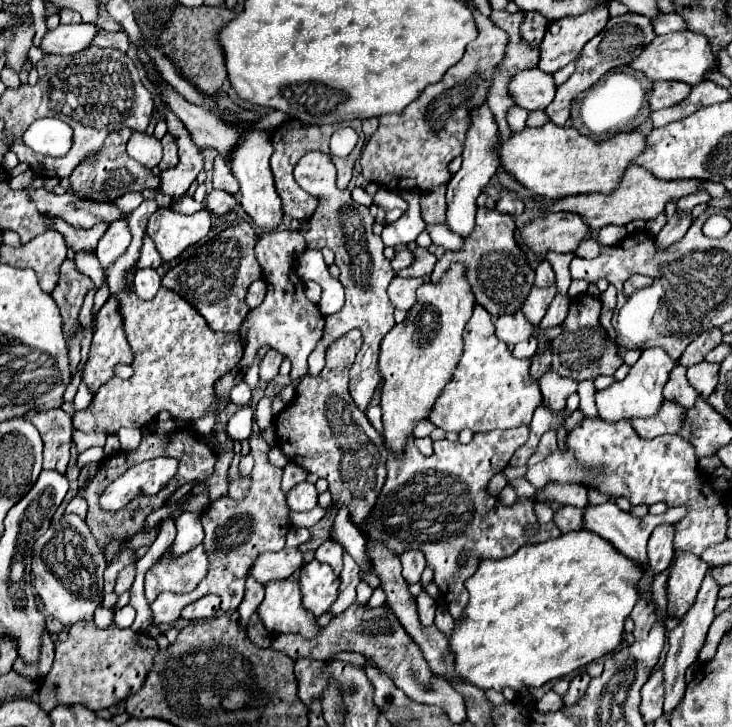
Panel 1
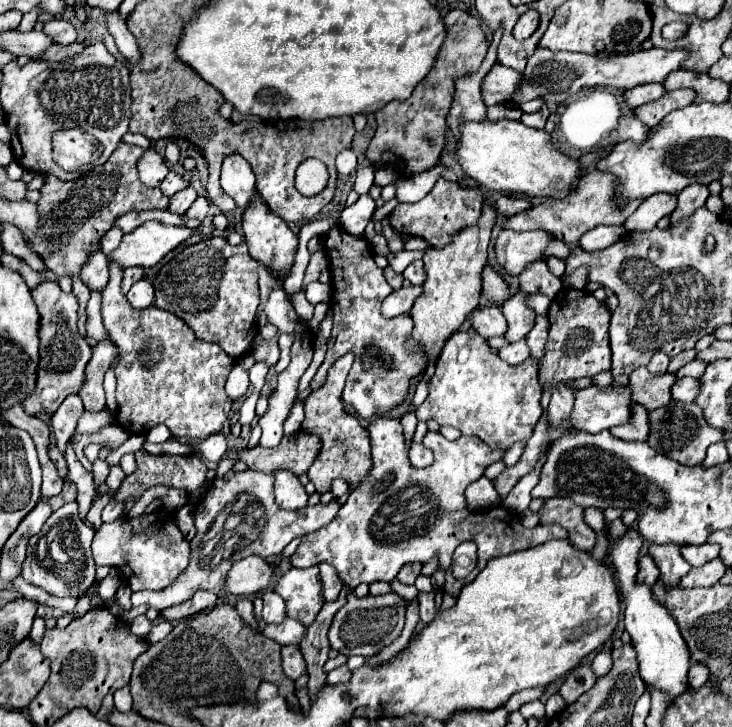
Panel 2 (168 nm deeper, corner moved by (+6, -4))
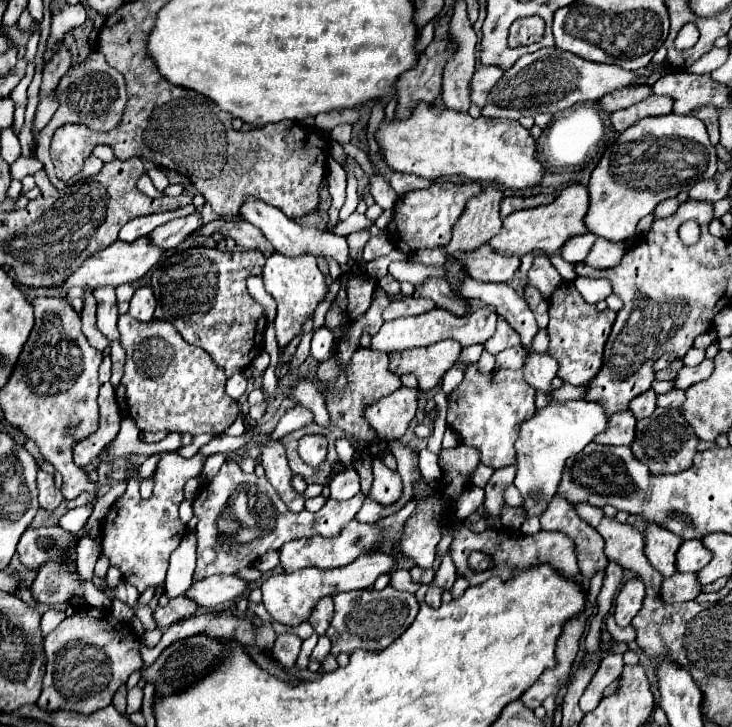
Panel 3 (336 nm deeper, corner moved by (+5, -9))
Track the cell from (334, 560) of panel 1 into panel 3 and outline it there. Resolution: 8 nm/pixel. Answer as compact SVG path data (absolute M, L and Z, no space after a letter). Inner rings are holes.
M323 597L317 603L313 615L309 617L309 623L313 625L313 629L315 629L317 635L323 635L327 631L329 623L331 623L331 617L333 617L333 599L331 597Z

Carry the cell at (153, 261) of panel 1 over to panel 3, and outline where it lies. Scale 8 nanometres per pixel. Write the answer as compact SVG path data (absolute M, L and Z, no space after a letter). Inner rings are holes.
M129 283L129 285L119 285L117 287L117 303L119 303L119 313L127 313L127 309L129 309L129 301L131 301L131 297L133 297L133 285Z

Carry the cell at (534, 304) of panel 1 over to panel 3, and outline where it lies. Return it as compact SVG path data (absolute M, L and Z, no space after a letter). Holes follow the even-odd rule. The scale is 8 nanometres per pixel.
M499 317L497 331L495 331L495 335L489 341L485 341L485 349L489 353L497 355L499 351L509 349L509 347L517 347L517 345L521 345L521 339L517 337L517 331L503 317Z

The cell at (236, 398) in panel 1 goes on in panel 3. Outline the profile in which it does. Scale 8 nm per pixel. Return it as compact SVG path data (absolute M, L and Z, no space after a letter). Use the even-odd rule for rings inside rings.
M235 373L229 381L227 381L227 395L233 397L235 401L245 393L247 389L247 377L243 373Z

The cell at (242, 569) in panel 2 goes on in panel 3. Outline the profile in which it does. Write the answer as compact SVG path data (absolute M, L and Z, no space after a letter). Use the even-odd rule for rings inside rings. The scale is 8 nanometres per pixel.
M213 575L197 585L191 585L187 597L195 599L201 607L217 607L237 601L247 589L247 581L239 575Z

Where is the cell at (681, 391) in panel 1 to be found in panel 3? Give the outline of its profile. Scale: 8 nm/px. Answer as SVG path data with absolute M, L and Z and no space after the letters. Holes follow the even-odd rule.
M649 389L647 393L637 395L637 397L631 401L631 405L629 405L629 409L633 411L633 415L635 415L637 419L649 417L649 415L655 411L655 407L657 407L657 395L655 395L651 389Z

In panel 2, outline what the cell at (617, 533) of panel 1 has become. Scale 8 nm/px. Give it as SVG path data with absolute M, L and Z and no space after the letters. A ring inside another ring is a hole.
M628 530L626 536L614 544L614 550L610 552L616 576L620 582L620 588L626 598L626 612L624 612L624 624L632 638L632 646L636 648L638 662L640 662L640 676L656 690L662 690L666 694L664 704L672 706L678 696L682 696L688 690L688 670L690 670L690 656L688 648L680 636L680 630L676 628L676 622L668 614L668 610L658 604L652 596L650 586L636 584L634 576L638 572L638 552L642 546L642 538L638 532Z

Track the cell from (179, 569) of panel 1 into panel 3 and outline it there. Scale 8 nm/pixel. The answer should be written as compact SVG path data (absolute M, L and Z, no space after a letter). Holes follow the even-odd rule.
M161 453L151 499L143 501L139 495L139 485L127 483L127 491L113 503L111 511L101 521L103 555L109 559L111 565L119 567L119 571L123 573L123 579L129 585L133 585L139 593L143 593L149 587L155 587L155 591L161 591L165 583L169 555L179 547L181 539L187 533L187 527L181 523L177 513L177 507L183 501L183 487L191 477L197 477L201 473L203 461L205 457L201 455L183 459L177 453Z

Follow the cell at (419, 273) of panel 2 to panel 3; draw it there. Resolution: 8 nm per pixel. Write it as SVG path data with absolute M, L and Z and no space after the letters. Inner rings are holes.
M429 277L429 281L421 283L415 287L415 297L427 297L433 299L437 303L437 307L443 307L455 315L465 315L467 313L467 301L457 299L451 289L449 283L441 277Z

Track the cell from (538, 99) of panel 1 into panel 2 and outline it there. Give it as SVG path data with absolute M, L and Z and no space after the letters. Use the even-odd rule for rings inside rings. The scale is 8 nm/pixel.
M494 64L492 70L482 80L482 102L486 106L494 106L508 100L508 92L516 92L516 84L520 82L520 74L502 64Z

